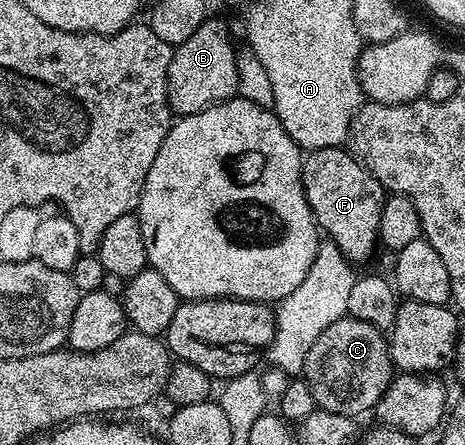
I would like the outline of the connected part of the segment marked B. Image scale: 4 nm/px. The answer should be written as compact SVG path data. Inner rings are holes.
M213 17L206 18L187 41L173 47L171 65L167 69L167 97L174 116L194 115L217 103L226 103L238 94L237 52L224 21Z

